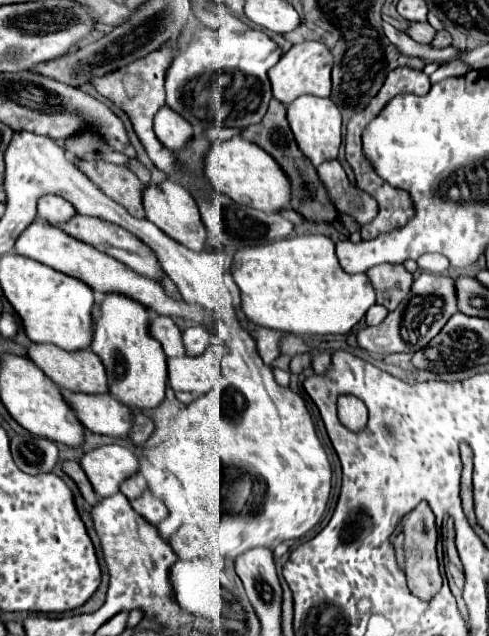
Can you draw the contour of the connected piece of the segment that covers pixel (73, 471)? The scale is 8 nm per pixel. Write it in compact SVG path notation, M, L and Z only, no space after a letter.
M67 461L67 463L63 465L63 471L65 471L65 473L67 473L75 483L77 483L81 495L83 495L91 505L97 505L99 497L95 495L95 491L93 491L93 487L91 487L91 483L89 483L85 471L81 469L81 465L79 465L77 461Z

